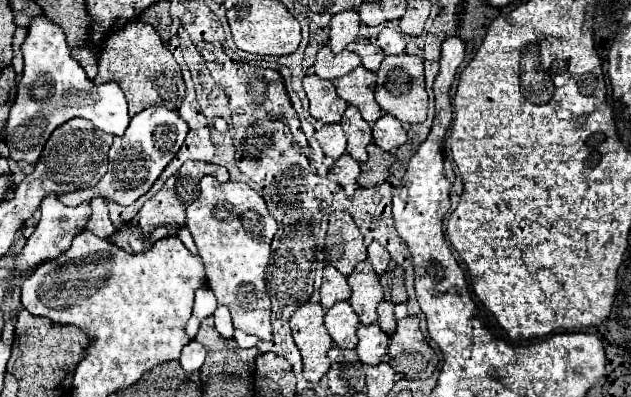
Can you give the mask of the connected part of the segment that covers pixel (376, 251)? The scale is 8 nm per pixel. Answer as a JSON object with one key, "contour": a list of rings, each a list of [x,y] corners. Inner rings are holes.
{"contour":[[[372,241],[372,243],[368,245],[368,261],[372,263],[374,271],[376,271],[378,275],[382,275],[382,273],[388,269],[390,255],[388,255],[388,251],[386,251],[386,249],[384,249],[380,243]]]}

